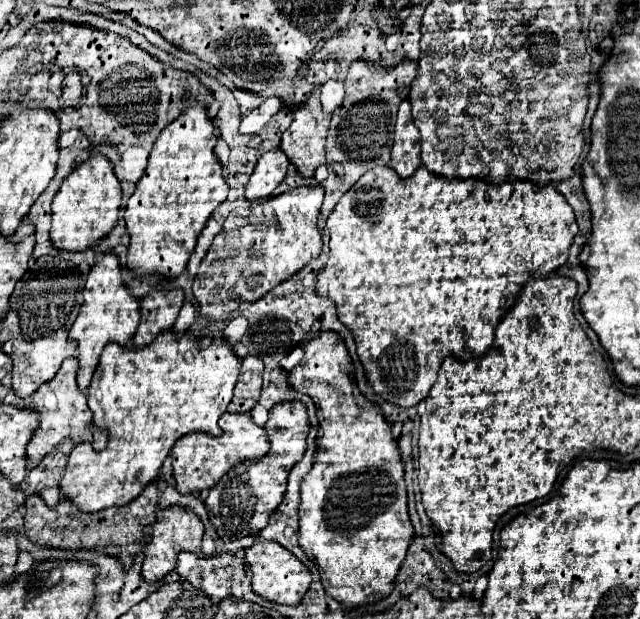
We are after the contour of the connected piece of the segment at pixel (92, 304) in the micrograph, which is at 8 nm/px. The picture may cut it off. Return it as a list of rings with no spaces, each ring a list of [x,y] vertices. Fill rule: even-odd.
[[[104,251],[102,259],[96,265],[92,265],[92,269],[86,277],[84,303],[70,329],[70,339],[78,341],[78,361],[80,361],[78,387],[82,391],[90,385],[92,373],[98,365],[98,357],[100,357],[104,345],[110,341],[118,341],[120,345],[126,345],[128,339],[134,335],[138,323],[140,323],[140,303],[122,281],[120,259],[114,251]]]

